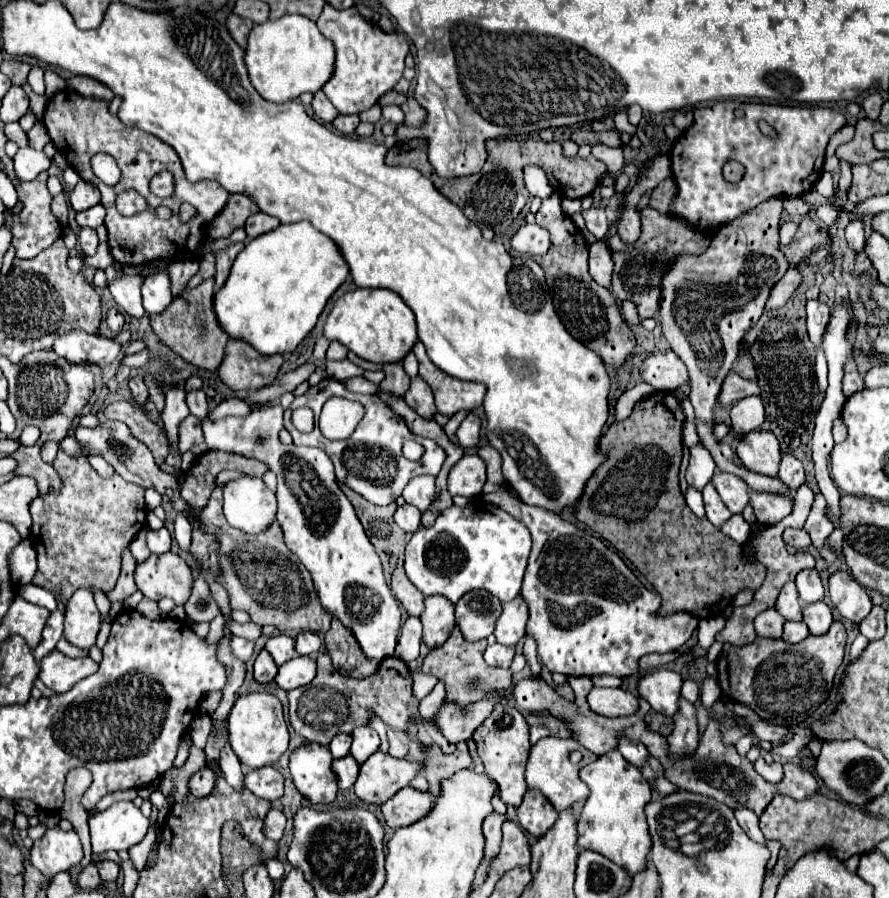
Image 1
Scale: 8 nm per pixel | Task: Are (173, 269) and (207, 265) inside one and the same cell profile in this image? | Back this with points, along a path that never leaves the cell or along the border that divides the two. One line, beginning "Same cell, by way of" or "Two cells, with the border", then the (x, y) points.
Two cells, with the border (185, 288), (186, 285), (193, 279), (193, 276), (195, 276), (195, 274), (198, 272), (199, 261)

